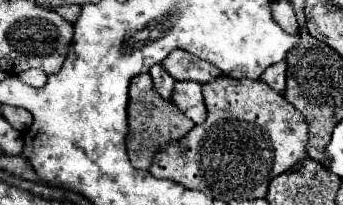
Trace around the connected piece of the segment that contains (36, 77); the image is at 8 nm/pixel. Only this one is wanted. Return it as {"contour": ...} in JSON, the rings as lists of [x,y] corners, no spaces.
{"contour":[[[27,69],[27,71],[19,73],[17,77],[19,77],[23,83],[27,83],[27,85],[31,85],[31,87],[35,87],[35,89],[43,87],[45,81],[47,81],[47,75],[45,75],[43,69]]]}

